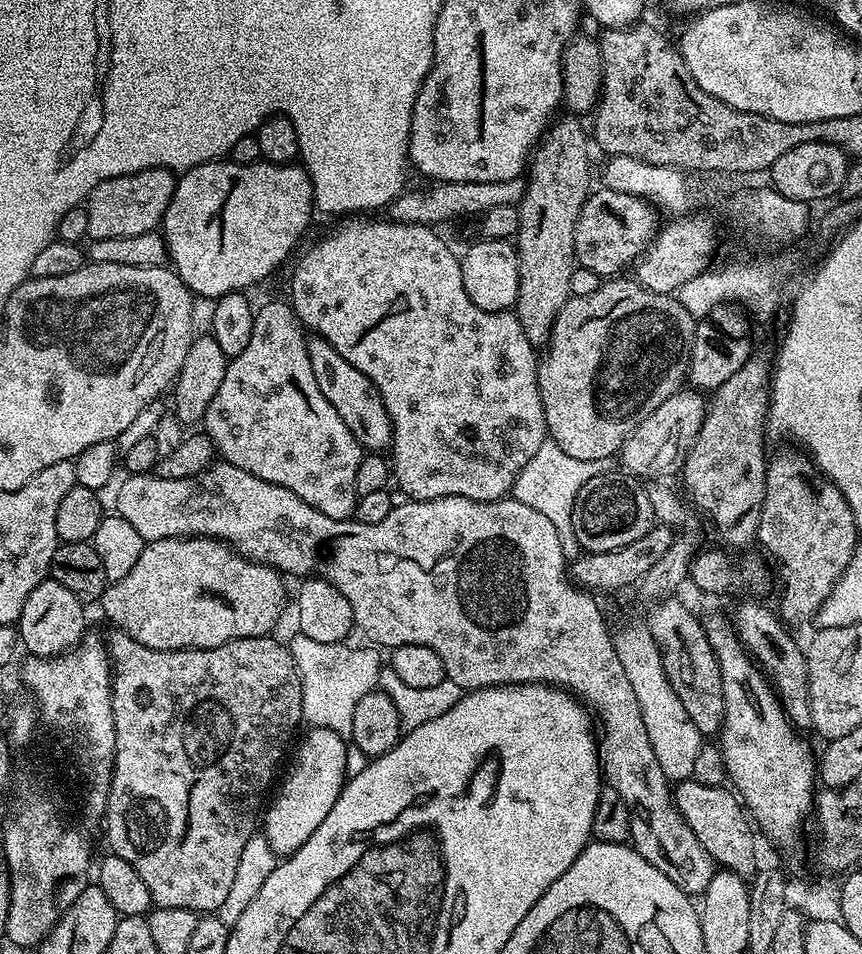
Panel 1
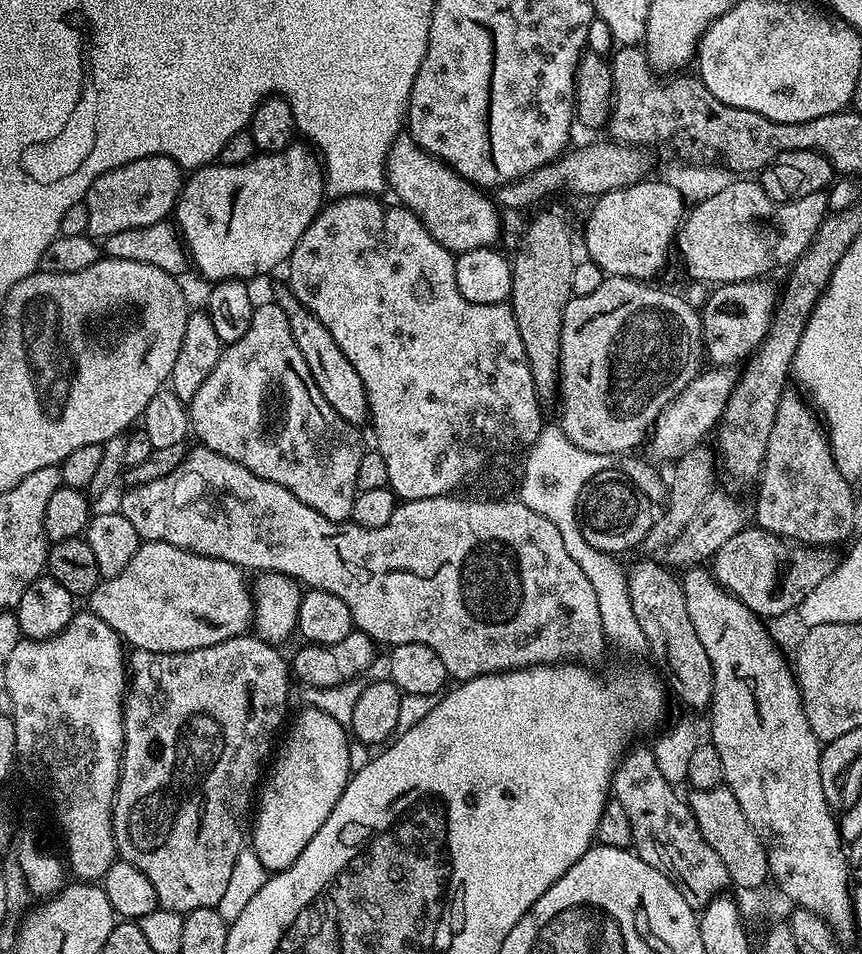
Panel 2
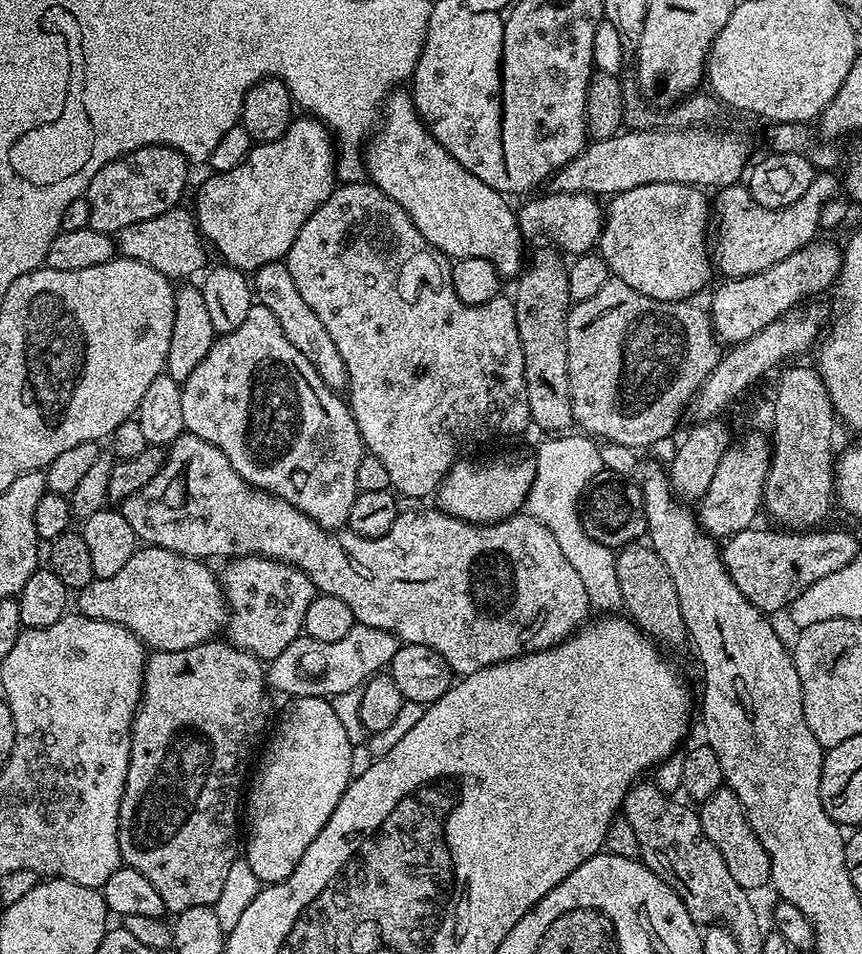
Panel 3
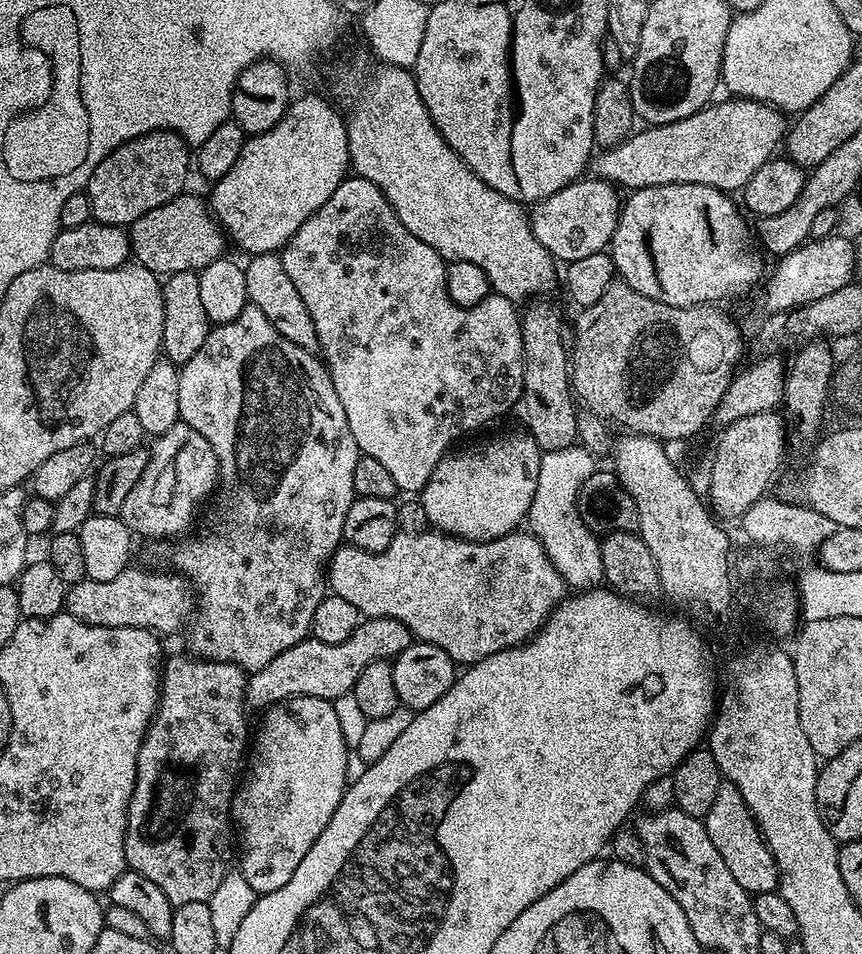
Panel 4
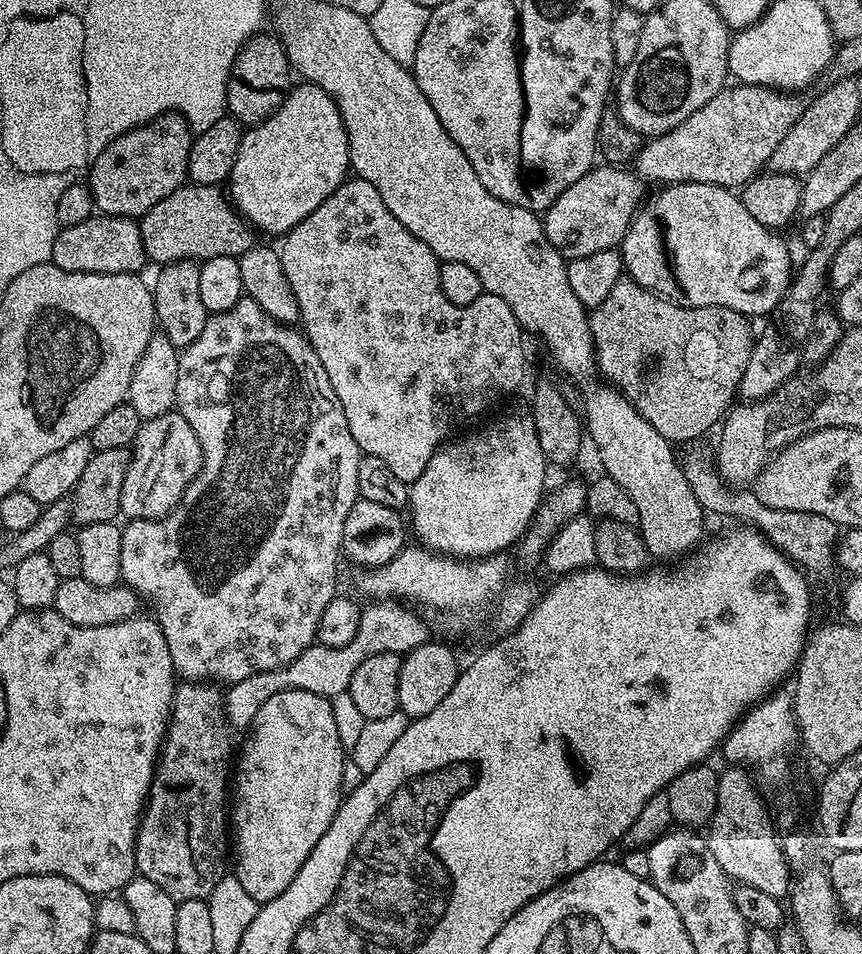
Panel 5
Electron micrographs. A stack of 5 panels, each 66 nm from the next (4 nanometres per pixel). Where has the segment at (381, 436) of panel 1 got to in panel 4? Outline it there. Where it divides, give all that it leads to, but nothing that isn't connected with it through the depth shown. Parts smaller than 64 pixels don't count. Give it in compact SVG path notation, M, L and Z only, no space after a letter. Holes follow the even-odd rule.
M275 252L258 254L247 261L244 268L246 274L246 294L249 304L258 306L266 318L270 318L270 326L282 334L282 338L290 338L294 346L302 346L302 350L316 354L321 351L318 330L314 328L314 318L310 318L310 310L306 310L306 302L302 302L294 282L290 282L290 274L282 266L279 255Z

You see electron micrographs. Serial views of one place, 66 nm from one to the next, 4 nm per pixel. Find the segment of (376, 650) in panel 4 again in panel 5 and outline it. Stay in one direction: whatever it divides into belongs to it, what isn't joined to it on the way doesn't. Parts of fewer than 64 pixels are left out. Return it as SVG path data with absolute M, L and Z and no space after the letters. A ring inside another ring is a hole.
M372 600L365 603L360 610L358 634L354 634L354 639L346 642L346 646L331 648L314 642L306 650L302 650L302 654L298 654L294 662L278 670L250 674L250 678L242 678L242 682L231 685L224 697L224 715L227 723L233 729L247 729L258 714L262 702L268 701L271 696L282 690L291 688L310 690L310 694L329 698L347 692L350 678L354 678L354 670L358 670L358 666L362 666L366 658L374 654L390 654L391 652L407 654L413 652L418 646L429 643L428 624L419 614L421 615L415 607L399 600Z

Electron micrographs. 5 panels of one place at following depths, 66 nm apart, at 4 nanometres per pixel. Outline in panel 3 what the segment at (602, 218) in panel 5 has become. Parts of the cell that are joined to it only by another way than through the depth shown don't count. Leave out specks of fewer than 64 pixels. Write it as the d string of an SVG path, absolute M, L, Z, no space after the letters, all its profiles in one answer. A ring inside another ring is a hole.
M548 192L547 194L543 194L544 196L536 196L533 195L531 198L533 200L528 200L525 202L521 208L518 208L518 219L520 221L520 233L525 236L525 238L532 238L532 236L545 236L545 241L551 242L561 253L567 254L567 252L572 252L571 254L583 254L585 252L591 252L593 249L597 247L599 238L600 238L600 230L602 227L602 204L597 197L586 193L586 192L578 192L576 194L562 194L561 192Z

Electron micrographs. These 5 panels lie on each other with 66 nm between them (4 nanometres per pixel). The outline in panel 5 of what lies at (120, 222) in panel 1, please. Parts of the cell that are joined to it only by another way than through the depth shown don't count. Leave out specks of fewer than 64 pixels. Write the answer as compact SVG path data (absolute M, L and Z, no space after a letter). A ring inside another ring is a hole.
M164 112L158 118L138 126L134 130L122 133L98 158L90 165L86 183L92 189L92 197L96 203L95 211L105 216L130 216L139 218L150 210L150 206L158 206L166 194L174 194L188 180L188 159L192 149L194 133L186 118L179 112Z

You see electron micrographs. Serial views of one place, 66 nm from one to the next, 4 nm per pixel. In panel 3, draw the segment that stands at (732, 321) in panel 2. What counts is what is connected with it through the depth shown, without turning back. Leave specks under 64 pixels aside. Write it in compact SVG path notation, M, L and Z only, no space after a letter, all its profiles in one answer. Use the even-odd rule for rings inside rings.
M817 238L802 246L790 258L782 258L764 272L749 276L738 276L723 281L724 285L712 296L712 331L717 341L735 346L749 340L758 330L770 326L779 316L784 316L801 302L811 301L819 292L835 285L840 279L840 268L844 264L841 245L831 244L828 240Z

